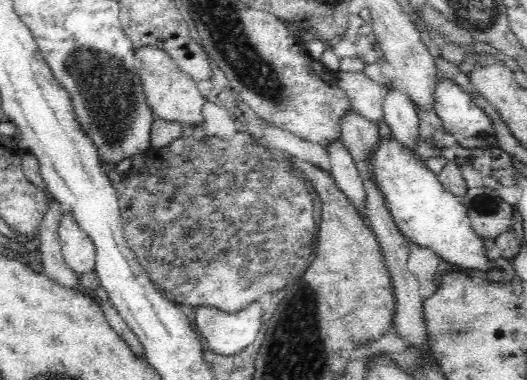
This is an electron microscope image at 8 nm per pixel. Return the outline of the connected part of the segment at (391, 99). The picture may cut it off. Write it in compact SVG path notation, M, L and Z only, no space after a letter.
M385 89L384 120L387 122L392 136L401 142L403 149L413 151L419 140L419 117L411 99L398 89Z

